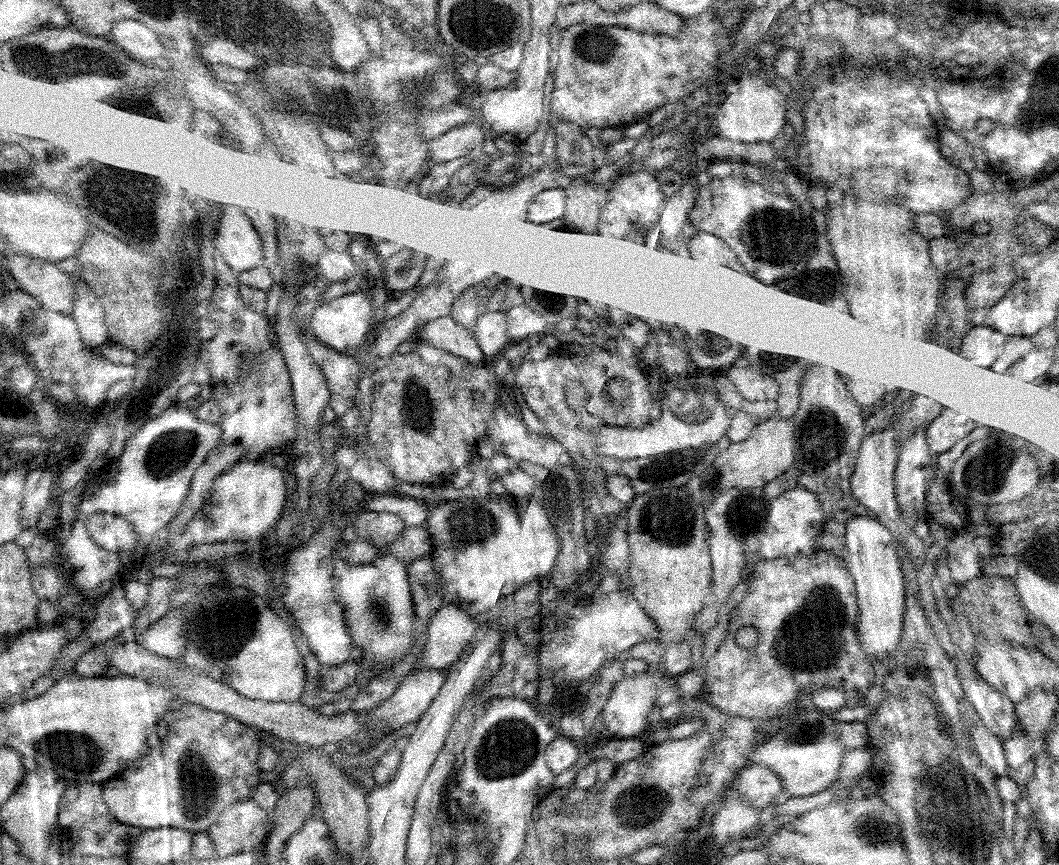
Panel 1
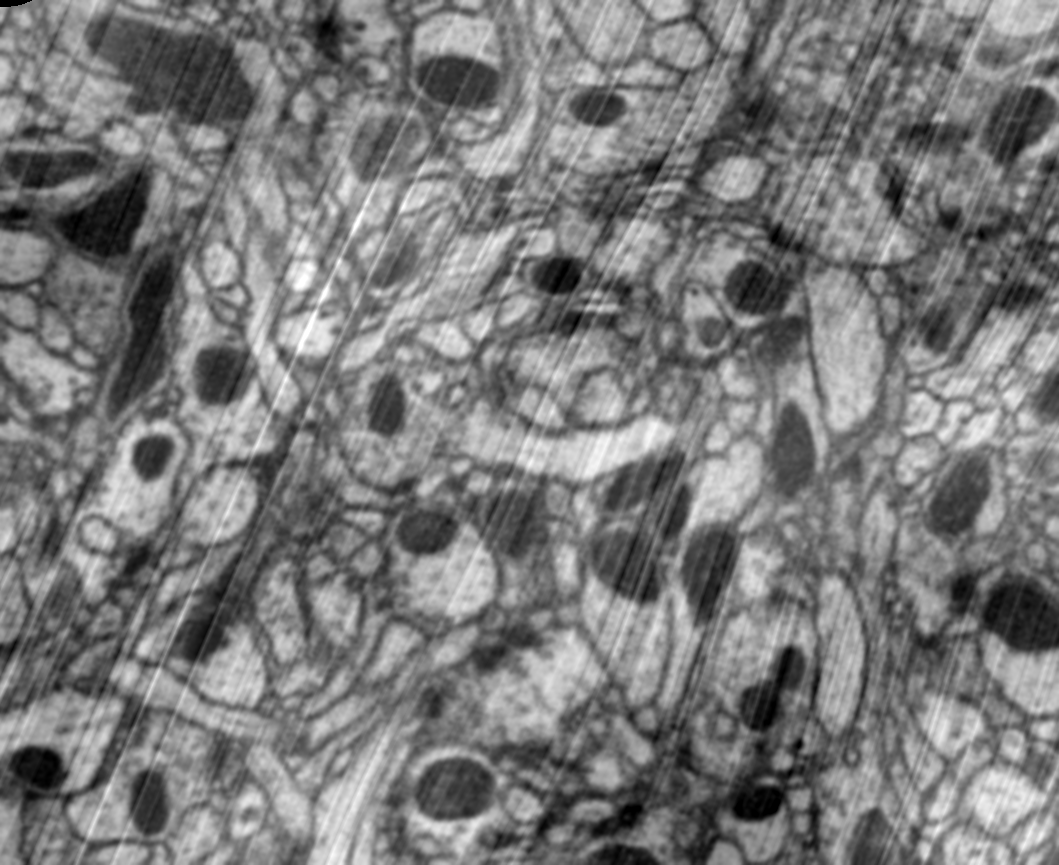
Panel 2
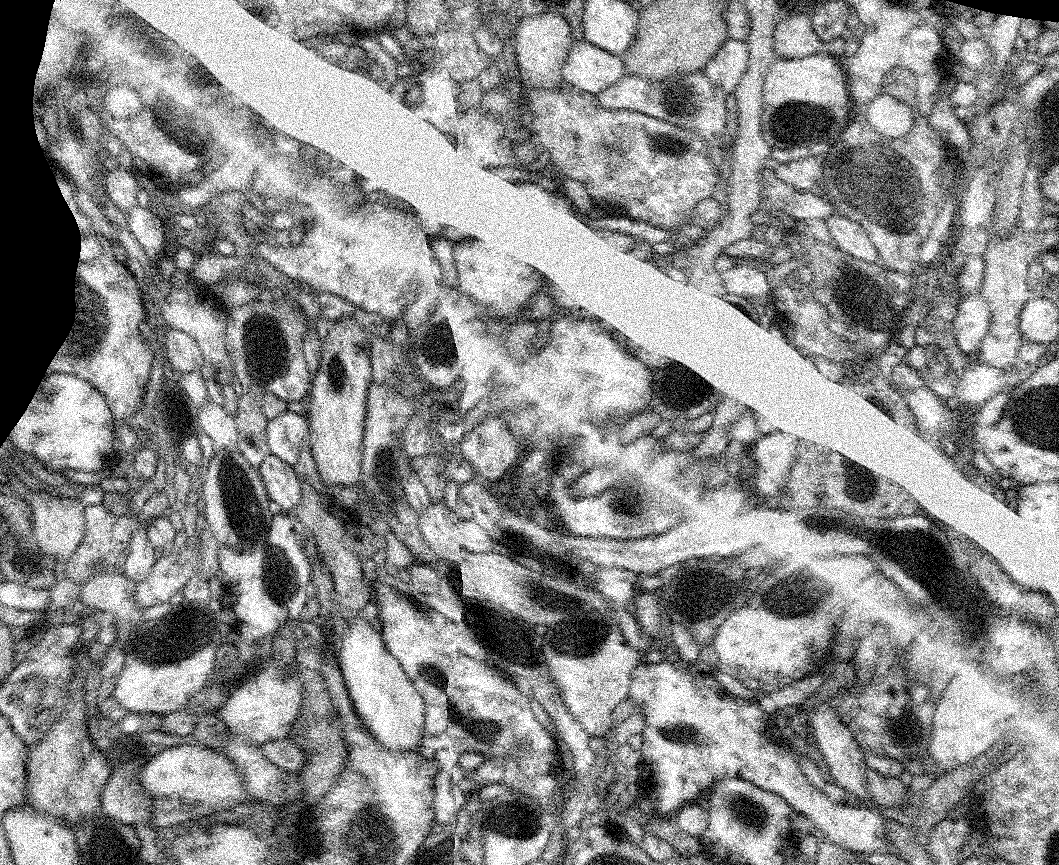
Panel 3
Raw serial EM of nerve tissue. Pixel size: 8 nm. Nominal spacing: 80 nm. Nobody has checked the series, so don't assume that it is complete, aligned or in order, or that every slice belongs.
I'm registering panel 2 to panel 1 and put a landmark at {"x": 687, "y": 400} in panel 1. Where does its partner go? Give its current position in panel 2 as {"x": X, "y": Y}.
{"x": 673, "y": 392}

